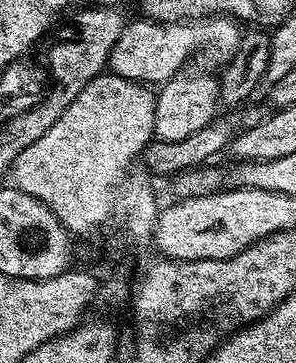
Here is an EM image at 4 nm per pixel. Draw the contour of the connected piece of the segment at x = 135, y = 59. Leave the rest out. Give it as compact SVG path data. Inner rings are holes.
M204 16L198 20L170 24L139 19L125 25L111 50L108 68L115 76L144 84L161 84L177 75L192 54L206 52L219 62L226 62L236 53L242 35L239 23L233 17Z

